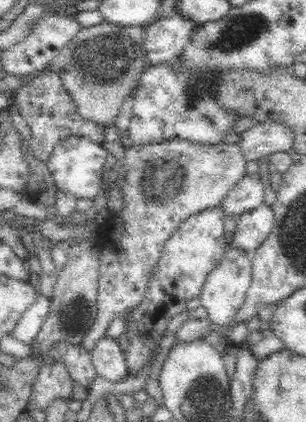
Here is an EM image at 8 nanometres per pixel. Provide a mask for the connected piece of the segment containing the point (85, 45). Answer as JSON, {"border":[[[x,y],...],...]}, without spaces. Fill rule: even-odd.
{"border":[[[107,22],[81,28],[48,66],[58,71],[64,86],[78,106],[78,114],[100,126],[112,125],[123,101],[136,89],[142,73],[151,67],[144,50],[145,26]]]}

